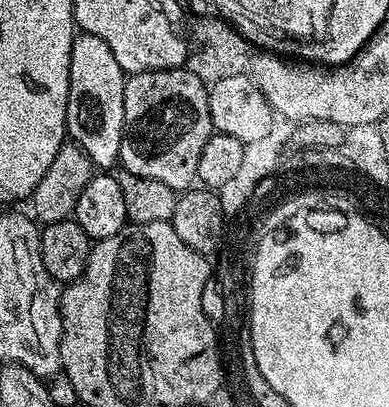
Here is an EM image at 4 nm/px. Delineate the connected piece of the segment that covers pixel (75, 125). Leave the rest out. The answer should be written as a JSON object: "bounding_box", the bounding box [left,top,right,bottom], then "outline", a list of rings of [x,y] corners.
{"bounding_box":[65,32,126,172],"outline":[[[81,32],[74,37],[65,129],[68,137],[93,161],[94,167],[105,172],[112,171],[121,157],[123,88],[126,77],[115,61],[111,48],[107,48],[99,36]]]}

